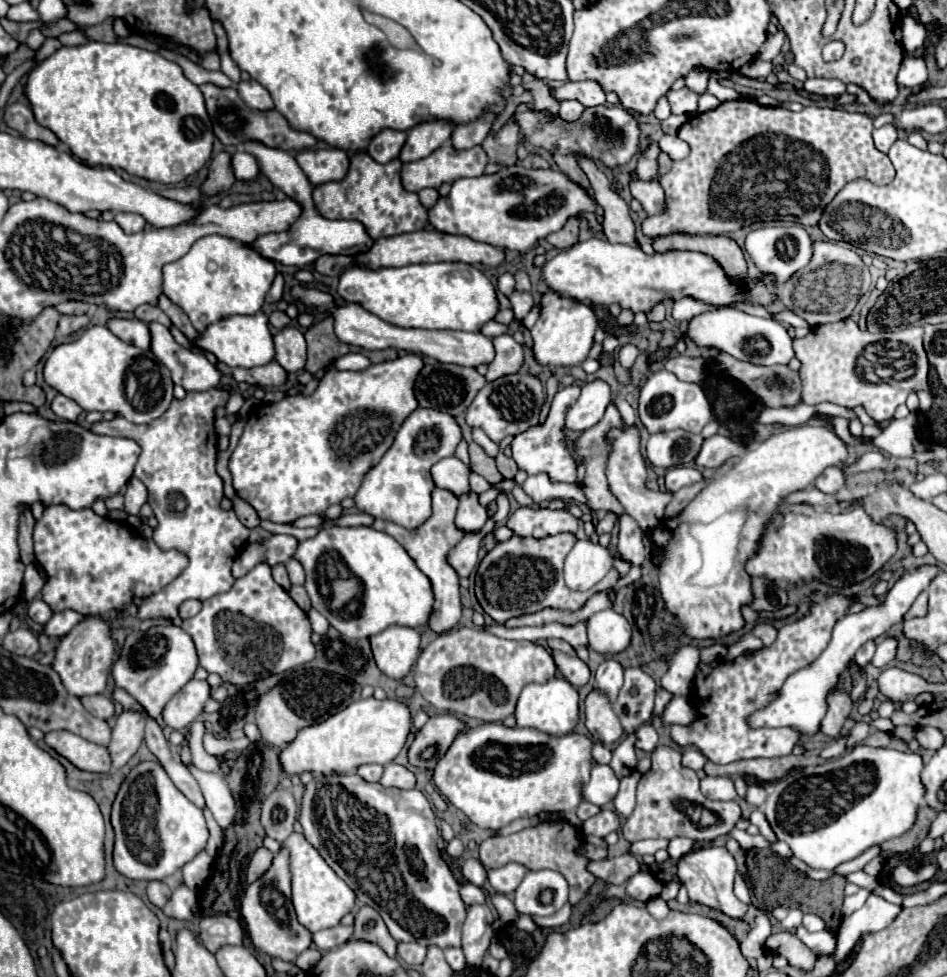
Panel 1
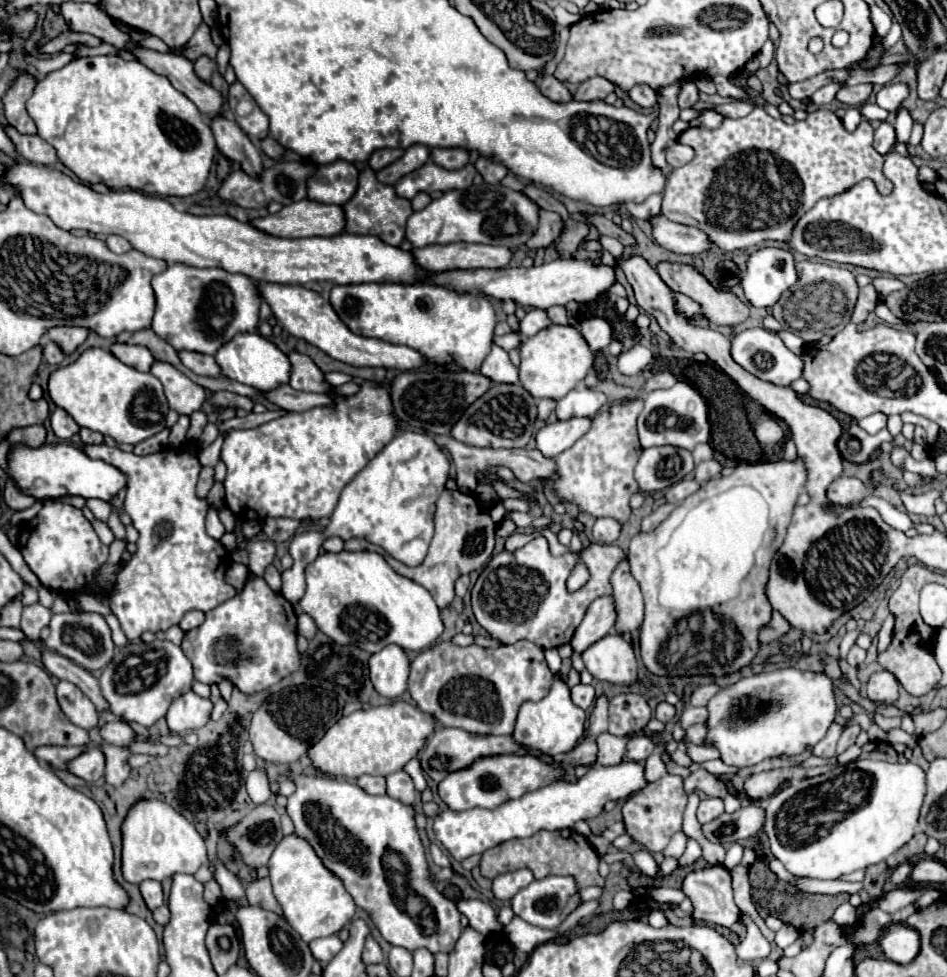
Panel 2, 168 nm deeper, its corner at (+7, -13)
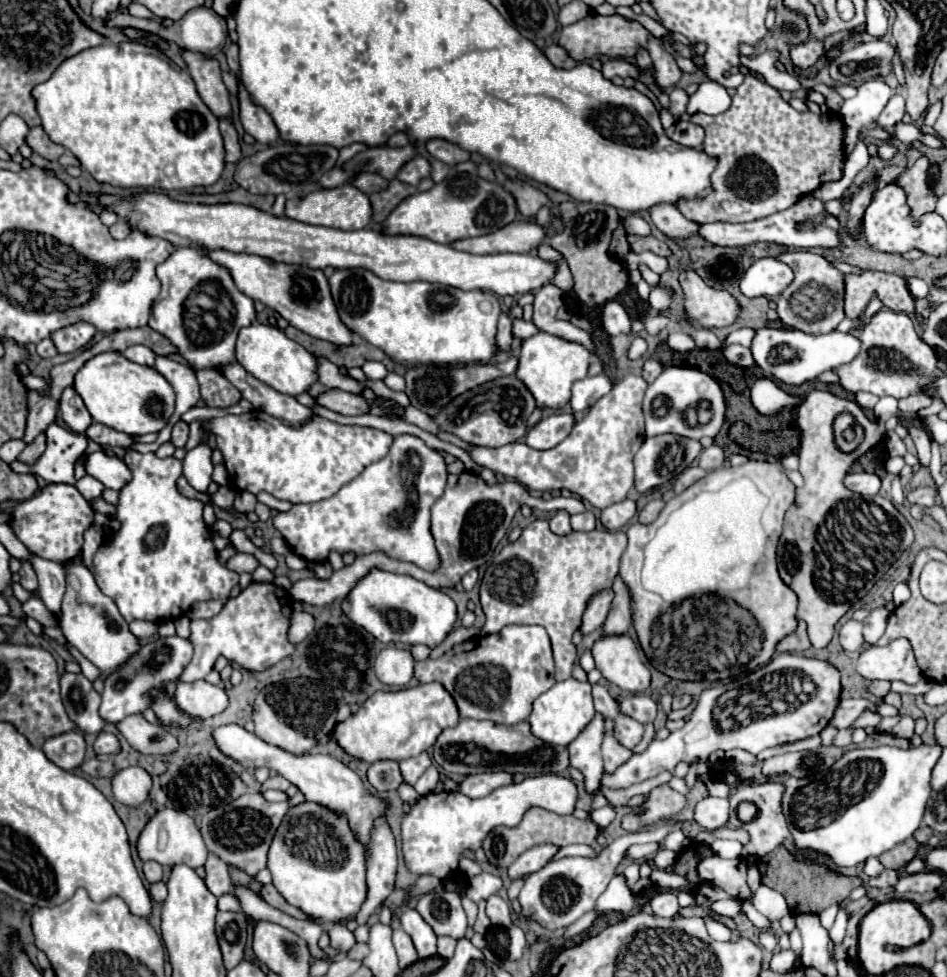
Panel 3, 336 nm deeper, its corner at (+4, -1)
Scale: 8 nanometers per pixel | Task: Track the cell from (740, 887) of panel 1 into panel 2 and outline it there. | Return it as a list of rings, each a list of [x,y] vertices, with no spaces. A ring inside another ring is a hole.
[[[743,915],[741,923],[747,929],[747,939],[743,939],[735,947],[737,957],[743,961],[757,961],[757,959],[765,959],[765,957],[769,956],[771,944],[761,935],[761,931],[753,923],[753,919],[749,915]]]

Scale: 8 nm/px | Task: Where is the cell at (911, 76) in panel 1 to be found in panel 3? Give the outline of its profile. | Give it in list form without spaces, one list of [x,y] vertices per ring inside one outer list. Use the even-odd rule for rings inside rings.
[[[876,77],[876,79],[864,81],[858,87],[858,93],[852,99],[846,99],[846,105],[842,105],[842,109],[838,111],[846,132],[844,144],[846,155],[853,151],[860,127],[866,127],[878,119],[890,95],[892,95],[892,89],[884,83],[884,79]]]

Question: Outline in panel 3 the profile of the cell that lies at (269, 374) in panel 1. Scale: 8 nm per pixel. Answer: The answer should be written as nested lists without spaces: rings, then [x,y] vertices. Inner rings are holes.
[[[332,389],[328,393],[322,393],[316,399],[322,407],[332,409],[340,415],[364,415],[370,411],[370,403],[362,395],[354,395],[354,393],[346,393],[346,391]]]

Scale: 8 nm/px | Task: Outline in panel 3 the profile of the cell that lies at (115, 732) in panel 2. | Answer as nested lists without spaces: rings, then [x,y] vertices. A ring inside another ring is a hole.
[[[128,715],[118,723],[118,729],[130,747],[142,755],[168,755],[178,749],[178,739],[174,735],[158,723],[148,723],[142,715]]]

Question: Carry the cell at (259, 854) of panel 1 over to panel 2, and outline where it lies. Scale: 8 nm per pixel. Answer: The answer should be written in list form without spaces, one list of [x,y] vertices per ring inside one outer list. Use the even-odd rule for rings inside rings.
[[[267,877],[251,881],[245,889],[245,895],[247,895],[247,901],[251,905],[261,905],[263,909],[269,909],[269,911],[275,911],[281,915],[281,907],[279,907],[279,903],[271,891],[271,883]]]

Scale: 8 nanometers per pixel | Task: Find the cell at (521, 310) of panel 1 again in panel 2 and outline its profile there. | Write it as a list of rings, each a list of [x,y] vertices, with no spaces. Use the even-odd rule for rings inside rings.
[[[533,309],[529,311],[521,321],[519,321],[519,331],[523,337],[531,337],[535,335],[537,331],[541,331],[543,327],[547,327],[551,321],[547,319],[545,311],[543,309]]]

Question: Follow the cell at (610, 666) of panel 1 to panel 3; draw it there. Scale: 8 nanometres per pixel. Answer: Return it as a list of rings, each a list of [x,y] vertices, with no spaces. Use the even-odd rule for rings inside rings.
[[[598,713],[594,721],[568,745],[570,767],[576,767],[584,775],[584,791],[594,795],[600,789],[604,775],[600,745],[604,737],[604,717]]]

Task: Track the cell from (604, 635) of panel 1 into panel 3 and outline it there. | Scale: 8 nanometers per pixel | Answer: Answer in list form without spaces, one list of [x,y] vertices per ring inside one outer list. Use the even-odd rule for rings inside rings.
[[[628,635],[602,637],[594,643],[592,655],[598,671],[628,693],[644,693],[650,685],[650,671],[640,661],[638,647]]]

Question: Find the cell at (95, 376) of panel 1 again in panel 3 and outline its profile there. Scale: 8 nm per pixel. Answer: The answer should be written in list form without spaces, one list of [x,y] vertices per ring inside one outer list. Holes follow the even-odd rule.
[[[100,353],[92,357],[76,375],[74,389],[96,423],[108,425],[126,435],[158,433],[174,413],[174,393],[170,383],[156,369],[136,365],[120,353]]]

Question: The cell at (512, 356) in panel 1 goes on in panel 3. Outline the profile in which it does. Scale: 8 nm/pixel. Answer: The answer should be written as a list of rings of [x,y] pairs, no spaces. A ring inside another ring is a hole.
[[[506,313],[500,315],[496,341],[498,341],[498,349],[500,351],[508,351],[510,349],[510,341],[512,341],[512,319]]]

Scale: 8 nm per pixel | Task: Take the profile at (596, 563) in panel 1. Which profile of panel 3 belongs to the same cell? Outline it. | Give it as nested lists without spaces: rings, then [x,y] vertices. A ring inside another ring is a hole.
[[[556,511],[556,515],[550,519],[550,529],[557,535],[567,535],[571,533],[570,515],[566,511]]]

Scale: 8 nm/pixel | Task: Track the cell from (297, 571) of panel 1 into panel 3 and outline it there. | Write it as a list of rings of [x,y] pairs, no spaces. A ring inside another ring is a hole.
[[[396,435],[388,455],[366,467],[336,495],[316,503],[296,503],[292,509],[276,513],[272,523],[286,539],[290,551],[310,563],[328,561],[330,551],[338,551],[340,555],[382,551],[392,559],[410,561],[424,571],[438,571],[442,561],[430,533],[430,507],[444,493],[446,475],[446,463],[436,449],[426,447],[418,437]]]

